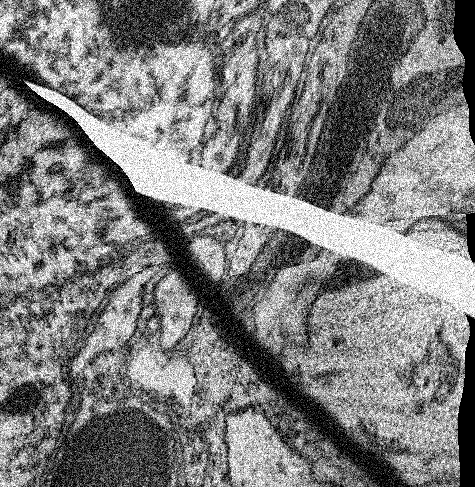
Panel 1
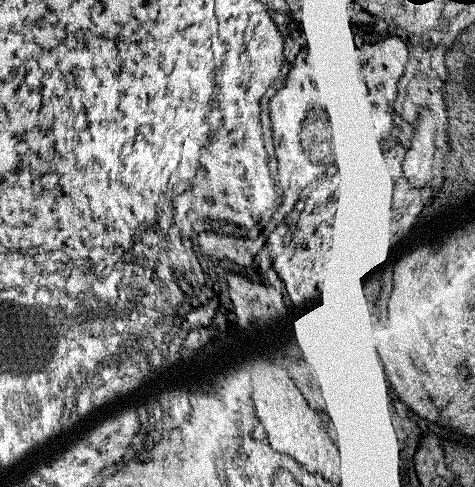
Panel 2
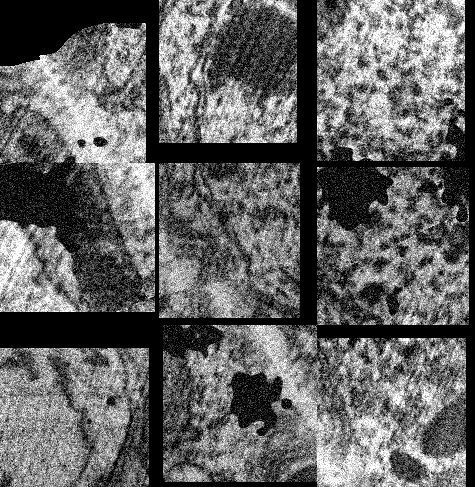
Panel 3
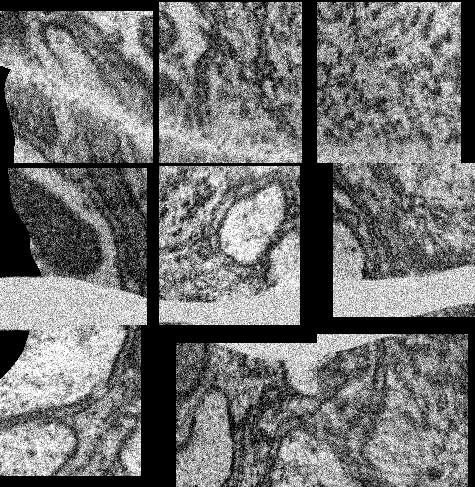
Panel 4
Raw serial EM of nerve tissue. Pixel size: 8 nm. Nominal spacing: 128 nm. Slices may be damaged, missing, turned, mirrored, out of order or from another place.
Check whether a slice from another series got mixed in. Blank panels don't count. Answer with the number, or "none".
none

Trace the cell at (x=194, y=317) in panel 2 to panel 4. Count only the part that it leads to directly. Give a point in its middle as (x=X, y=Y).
(x=344, y=200)

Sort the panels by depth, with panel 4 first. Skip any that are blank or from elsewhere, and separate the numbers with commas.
4, 2, 3, 1

